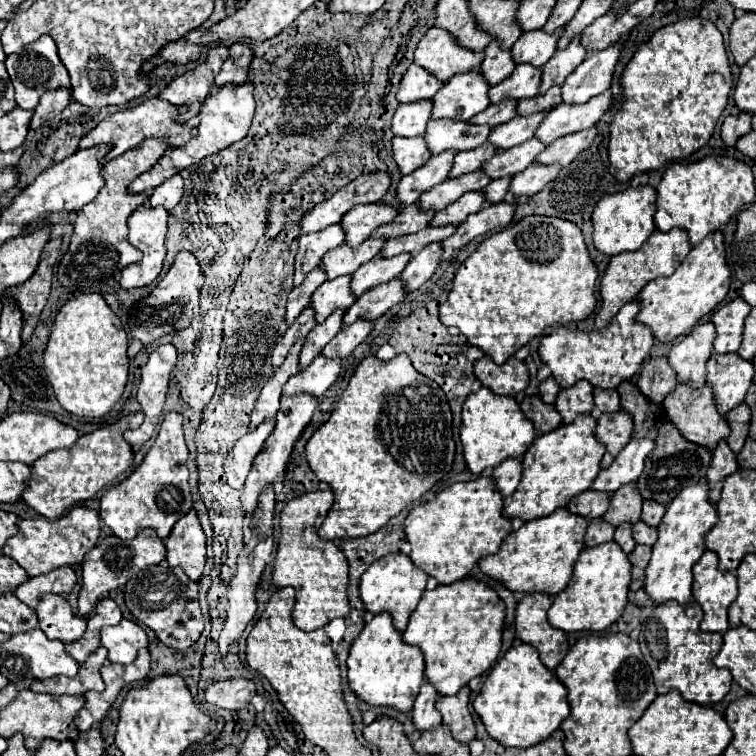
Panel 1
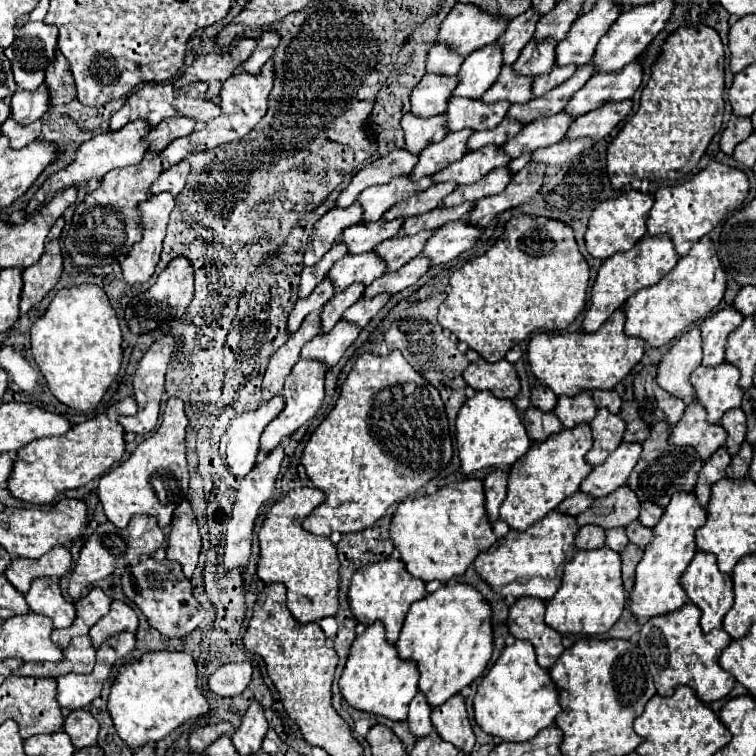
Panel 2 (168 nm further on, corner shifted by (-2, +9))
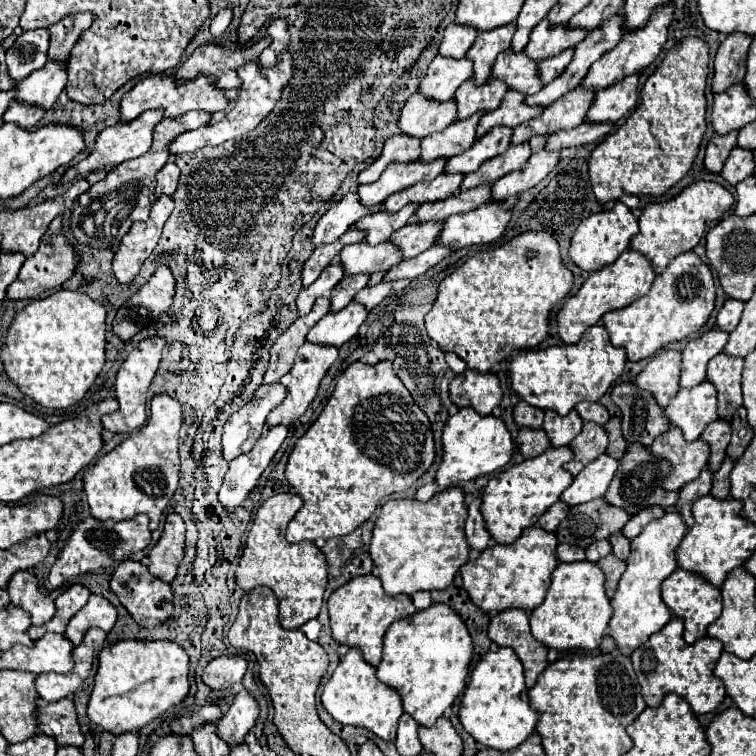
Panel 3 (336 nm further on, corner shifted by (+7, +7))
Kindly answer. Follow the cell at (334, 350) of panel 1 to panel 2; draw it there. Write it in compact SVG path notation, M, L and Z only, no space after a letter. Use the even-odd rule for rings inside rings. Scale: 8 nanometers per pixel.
M379 294L375 298L359 298L351 308L345 310L343 314L343 320L359 326L359 328L365 328L367 322L387 304L389 300L389 294Z

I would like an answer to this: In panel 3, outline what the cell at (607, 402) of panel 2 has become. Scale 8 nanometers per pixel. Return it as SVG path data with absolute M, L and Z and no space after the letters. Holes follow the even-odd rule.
M580 402L576 406L576 412L580 414L580 418L584 422L596 422L600 426L604 426L608 422L608 418L610 418L608 410L602 404L598 404L598 402Z

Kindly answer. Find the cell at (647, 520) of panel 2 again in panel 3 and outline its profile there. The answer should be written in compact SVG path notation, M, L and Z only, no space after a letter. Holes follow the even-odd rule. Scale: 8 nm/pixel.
M658 506L640 510L640 512L634 514L634 516L628 520L628 524L622 528L622 534L624 534L626 538L630 538L630 540L636 538L636 534L640 534L648 522L652 522L652 520L656 520L656 518L662 518L664 512L666 512L666 510L664 510L664 508L658 508Z

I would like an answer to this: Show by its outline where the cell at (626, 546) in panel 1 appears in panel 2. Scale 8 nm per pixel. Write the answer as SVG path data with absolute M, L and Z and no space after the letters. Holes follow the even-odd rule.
M611 528L611 530L607 530L607 546L611 550L621 552L627 544L629 544L629 538L627 538L627 534L625 534L623 528Z

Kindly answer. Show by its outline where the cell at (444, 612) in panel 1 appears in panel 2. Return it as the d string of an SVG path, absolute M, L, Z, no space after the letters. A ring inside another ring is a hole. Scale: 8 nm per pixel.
M443 584L421 602L413 602L395 646L401 658L419 664L419 690L431 706L439 706L485 672L493 654L491 606L469 584Z

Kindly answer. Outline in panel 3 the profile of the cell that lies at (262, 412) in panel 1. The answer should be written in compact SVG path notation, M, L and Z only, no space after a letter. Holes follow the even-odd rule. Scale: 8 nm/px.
M324 294L316 300L314 308L310 314L306 316L300 316L296 318L296 322L274 342L272 350L270 350L270 364L268 364L268 370L264 374L264 382L268 384L274 384L274 382L280 382L280 378L290 372L292 364L294 364L294 356L296 356L296 350L302 342L306 342L306 334L310 332L310 328L324 316L328 314L328 300L330 300L330 294Z

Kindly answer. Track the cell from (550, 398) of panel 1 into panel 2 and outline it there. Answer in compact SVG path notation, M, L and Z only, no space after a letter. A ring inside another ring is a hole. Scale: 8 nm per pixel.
M537 386L537 388L533 388L533 392L531 392L531 404L533 404L533 406L549 412L549 410L555 408L555 402L557 402L557 396L555 396L553 390L549 390L547 386Z

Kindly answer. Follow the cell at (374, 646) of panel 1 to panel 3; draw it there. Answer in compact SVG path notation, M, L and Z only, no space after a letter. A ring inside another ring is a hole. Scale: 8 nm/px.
M350 648L348 654L340 658L338 668L322 690L322 706L340 724L366 728L386 742L396 738L398 720L402 716L400 696L392 688L380 684L380 680L376 678L376 670L364 662L360 650L356 648Z

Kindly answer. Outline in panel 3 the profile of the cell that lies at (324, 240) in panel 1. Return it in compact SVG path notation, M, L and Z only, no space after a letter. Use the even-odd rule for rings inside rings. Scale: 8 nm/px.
M346 194L342 200L334 202L330 206L330 210L318 220L316 230L314 230L314 238L312 238L314 246L322 246L322 244L328 244L328 242L334 242L348 228L352 228L352 224L356 224L356 220L360 220L366 214L370 214L372 210L376 210L376 208L362 208L360 196Z

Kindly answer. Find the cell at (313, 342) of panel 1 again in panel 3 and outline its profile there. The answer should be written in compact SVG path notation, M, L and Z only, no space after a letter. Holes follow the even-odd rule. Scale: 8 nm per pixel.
M360 274L360 276L344 276L342 282L336 284L336 288L332 290L332 306L330 312L342 310L348 302L354 300L354 296L368 284L370 274Z

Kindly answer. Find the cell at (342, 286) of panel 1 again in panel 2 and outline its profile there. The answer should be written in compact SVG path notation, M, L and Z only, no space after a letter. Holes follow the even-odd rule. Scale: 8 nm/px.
M365 252L357 256L343 256L333 264L327 278L333 282L335 290L345 290L353 282L361 282L369 286L375 278L385 274L385 262L375 252Z

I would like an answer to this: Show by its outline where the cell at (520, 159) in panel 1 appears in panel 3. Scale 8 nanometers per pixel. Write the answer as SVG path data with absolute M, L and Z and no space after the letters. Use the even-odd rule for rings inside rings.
M578 84L572 92L568 92L568 96L562 96L556 104L550 104L540 116L516 126L512 144L522 144L536 134L552 134L582 124L588 108L592 106L592 96L596 96L596 92L584 92Z

